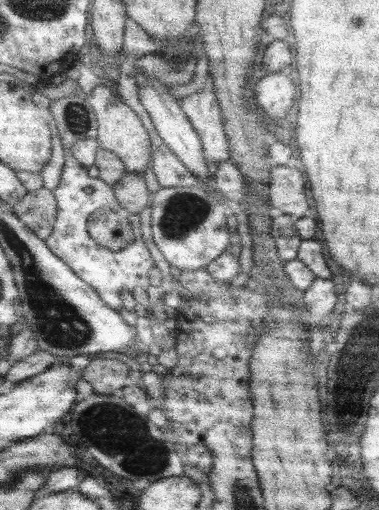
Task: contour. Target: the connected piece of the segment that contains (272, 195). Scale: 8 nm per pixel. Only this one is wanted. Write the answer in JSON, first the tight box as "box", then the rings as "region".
{"box":[268,164,308,220],"region":[[[296,164],[271,167],[268,184],[268,202],[274,212],[289,215],[294,220],[308,215],[306,178]]]}

